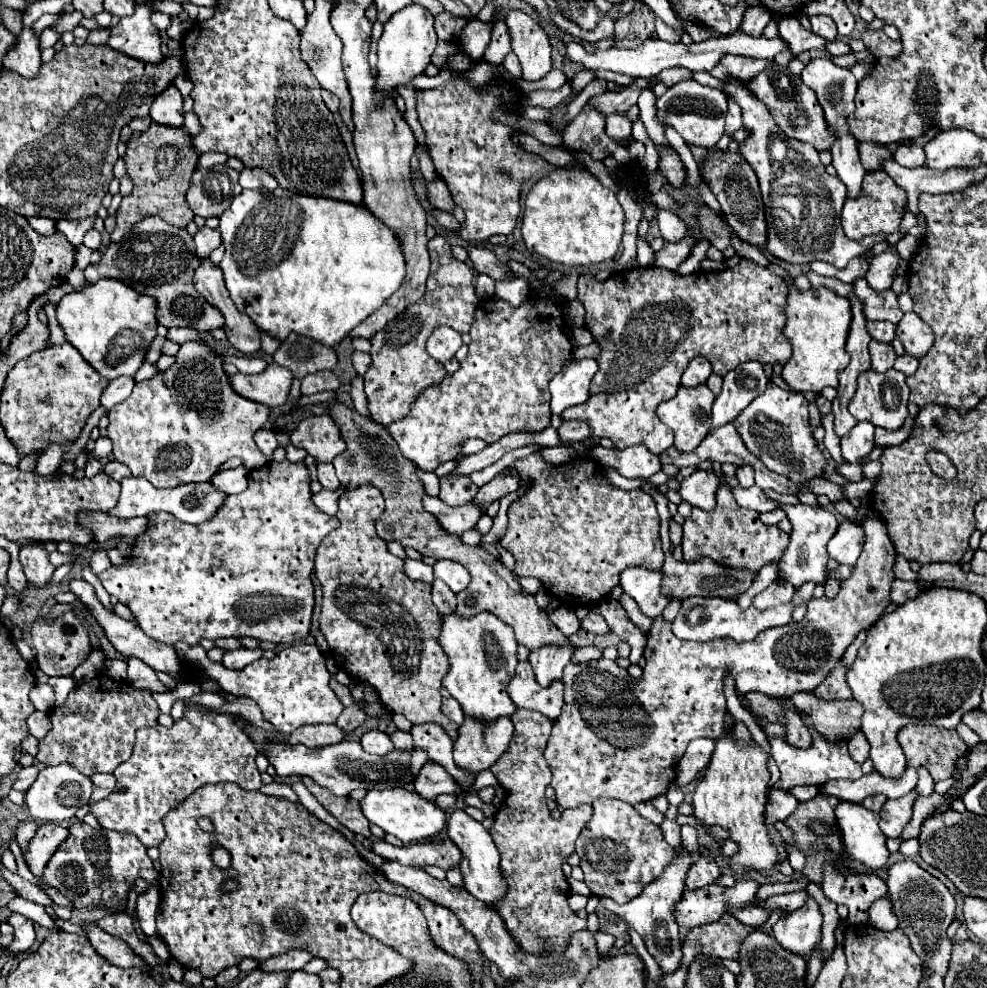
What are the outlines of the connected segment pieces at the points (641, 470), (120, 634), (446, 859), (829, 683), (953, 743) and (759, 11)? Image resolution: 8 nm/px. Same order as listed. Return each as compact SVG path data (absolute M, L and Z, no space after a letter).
M602 445L592 447L594 459L604 465L616 469L620 475L628 479L650 477L660 471L660 459L650 453L644 445L634 445L626 449L604 449Z
M74 579L70 581L70 591L82 601L88 605L88 609L92 611L92 615L98 619L98 623L104 627L104 633L106 637L110 639L110 643L124 655L124 657L138 657L140 661L144 661L146 665L150 665L154 671L164 671L168 675L172 675L176 681L184 681L184 665L180 661L180 657L176 655L174 647L166 645L166 643L160 643L148 635L144 635L144 631L140 627L136 627L134 623L128 623L124 619L120 619L118 615L110 615L110 611L106 611L102 607L102 603L96 599L96 593L92 589L92 585L84 579Z
M446 837L432 843L416 843L408 847L394 847L386 841L372 841L372 851L384 859L400 861L410 867L436 865L442 869L450 869L460 863L460 849Z
M844 661L836 665L836 671L832 671L832 675L828 675L828 679L820 683L820 687L816 687L816 695L820 699L850 699L852 697L852 691L846 683Z
M906 725L902 731L898 731L898 743L904 749L908 765L924 765L934 781L948 779L956 759L968 751L966 743L954 729L932 725Z
M748 7L746 13L744 13L744 19L740 23L740 31L744 31L746 35L754 35L754 37L760 37L764 27L768 25L770 21L770 13L764 11L764 7Z

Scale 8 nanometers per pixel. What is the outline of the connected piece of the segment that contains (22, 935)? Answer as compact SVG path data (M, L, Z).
M18 913L10 915L10 925L14 927L14 941L8 947L2 947L2 953L24 953L34 945L34 923Z

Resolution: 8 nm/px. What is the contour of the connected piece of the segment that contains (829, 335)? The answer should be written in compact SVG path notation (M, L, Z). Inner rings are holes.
M776 261L768 265L768 269L774 275L780 275L786 279L788 285L788 299L786 299L786 325L782 329L782 335L792 345L792 355L788 363L782 369L782 379L788 383L794 391L814 391L820 393L824 387L838 387L838 375L848 365L850 357L844 351L846 335L850 327L850 301L846 297L836 295L830 289L808 289L800 291L792 277L782 269Z

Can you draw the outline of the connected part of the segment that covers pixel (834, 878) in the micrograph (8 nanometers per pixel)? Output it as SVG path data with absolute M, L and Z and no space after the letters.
M836 867L824 869L824 893L838 905L848 907L850 925L868 923L868 907L888 893L888 885L878 875L852 875Z

